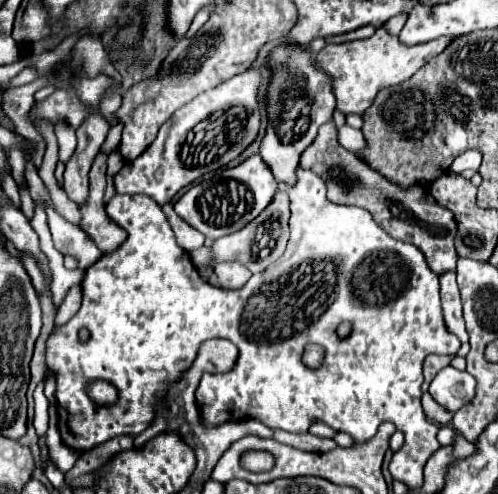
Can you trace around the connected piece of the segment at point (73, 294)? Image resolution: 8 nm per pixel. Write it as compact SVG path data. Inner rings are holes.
M75 285L67 292L65 299L57 310L54 320L55 327L66 324L80 309L81 301L81 286Z

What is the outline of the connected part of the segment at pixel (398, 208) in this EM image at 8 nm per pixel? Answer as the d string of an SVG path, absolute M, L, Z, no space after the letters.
M326 122L320 126L316 140L302 152L300 168L314 170L328 188L328 200L334 204L348 204L348 206L360 206L368 210L374 218L374 222L384 228L392 238L414 244L424 256L434 274L456 271L458 255L455 249L456 220L450 210L434 202L434 196L430 196L430 190L414 184L408 188L402 188L386 176L376 174L362 158L358 158L354 152L348 152L338 142L338 130L334 122Z

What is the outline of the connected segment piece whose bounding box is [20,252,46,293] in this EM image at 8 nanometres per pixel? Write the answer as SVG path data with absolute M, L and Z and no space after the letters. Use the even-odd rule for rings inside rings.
M20 252L22 254L22 261L24 264L24 267L26 268L34 288L38 293L42 293L46 290L44 277L42 276L42 273L38 269L38 266L35 262L35 260L30 256L30 254L26 254L26 252Z

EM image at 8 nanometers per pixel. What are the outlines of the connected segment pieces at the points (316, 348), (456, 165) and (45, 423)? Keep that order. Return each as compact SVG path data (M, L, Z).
M308 345L305 348L302 361L310 368L318 368L324 358L324 349L319 345Z
M466 150L466 152L462 152L460 156L456 156L456 160L452 162L450 170L452 170L452 172L458 172L458 174L464 172L464 170L474 170L474 172L478 172L480 162L482 162L482 154L480 154L478 150Z
M40 382L36 392L34 392L34 402L36 402L36 408L34 408L34 428L36 428L36 434L38 438L46 438L46 430L49 427L49 414L48 414L48 400L44 395L44 383Z

